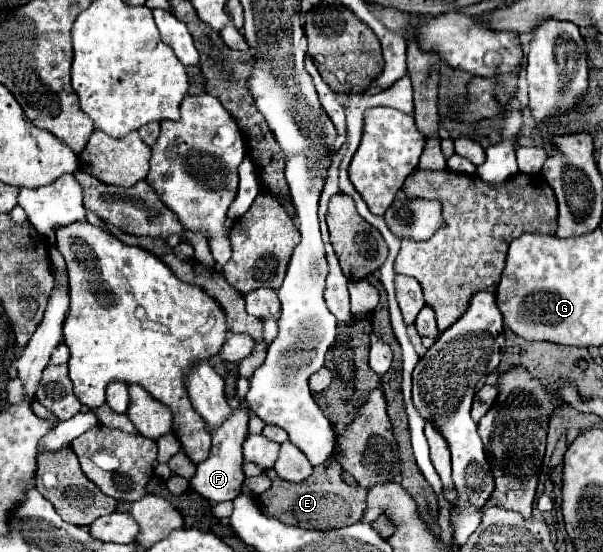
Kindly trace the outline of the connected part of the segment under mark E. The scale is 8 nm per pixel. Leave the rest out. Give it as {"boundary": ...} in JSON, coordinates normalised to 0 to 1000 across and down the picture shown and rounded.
{"boundary":[[[554,830],[541,833],[541,844],[531,841],[521,848],[517,862],[504,873],[478,873],[464,866],[454,851],[441,851],[441,862],[451,870],[451,884],[428,899],[431,924],[481,953],[498,953],[511,960],[547,960],[590,949],[607,928],[607,891],[597,880],[577,880],[567,866],[567,848]]]}

